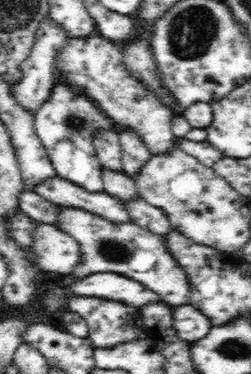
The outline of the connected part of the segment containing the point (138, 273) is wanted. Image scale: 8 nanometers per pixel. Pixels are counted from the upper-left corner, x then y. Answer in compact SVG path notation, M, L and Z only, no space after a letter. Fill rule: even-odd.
M58 206L58 231L80 245L80 260L72 274L79 279L93 273L118 273L161 295L167 305L185 305L189 297L188 275L169 253L161 237L131 222L111 222L81 208Z

